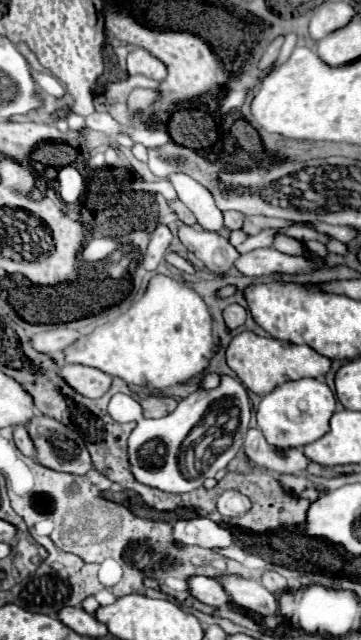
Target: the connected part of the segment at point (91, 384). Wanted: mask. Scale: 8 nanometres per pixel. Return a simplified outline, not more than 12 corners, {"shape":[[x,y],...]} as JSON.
{"shape":[[66,364],[62,380],[86,398],[104,396],[108,374],[90,366]]}

